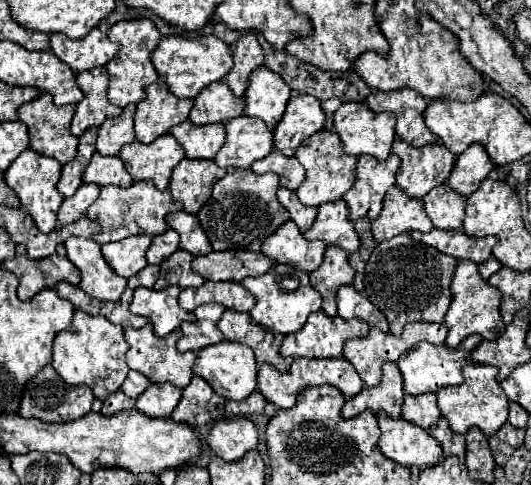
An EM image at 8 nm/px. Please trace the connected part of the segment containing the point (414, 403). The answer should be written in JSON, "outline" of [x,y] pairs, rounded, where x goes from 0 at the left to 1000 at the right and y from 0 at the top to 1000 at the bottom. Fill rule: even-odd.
{"outline":[[[768,812],[757,833],[757,862],[806,887],[829,862],[821,812],[791,812],[791,816]]]}

